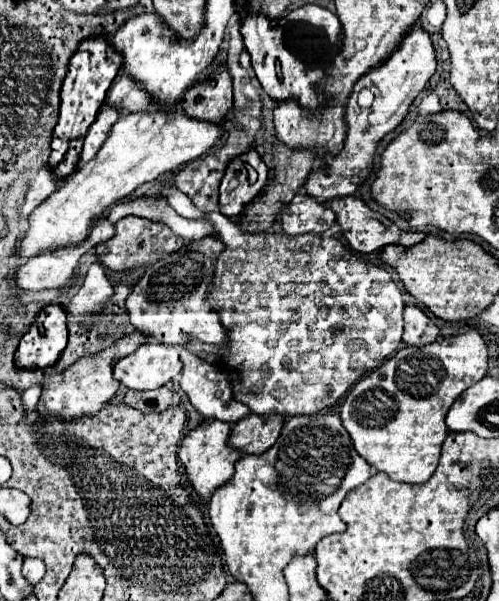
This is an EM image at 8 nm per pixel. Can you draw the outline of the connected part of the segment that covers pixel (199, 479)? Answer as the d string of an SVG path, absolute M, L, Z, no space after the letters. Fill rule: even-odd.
M204 421L198 429L192 429L180 443L178 449L178 459L186 469L188 481L192 489L198 493L198 497L206 503L218 487L230 481L234 475L234 463L238 461L240 453L228 447L228 435L230 435L230 425L222 421Z

